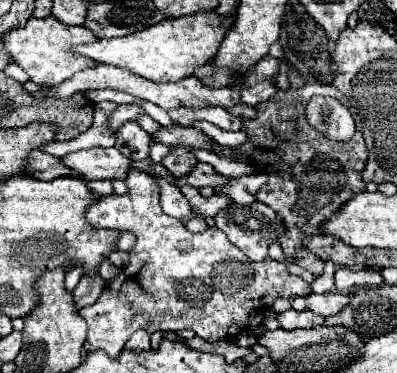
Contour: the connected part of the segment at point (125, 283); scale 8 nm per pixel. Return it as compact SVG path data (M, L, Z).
M129 169L125 183L125 195L97 197L85 211L85 221L95 229L125 229L137 237L121 273L107 281L93 305L79 311L89 325L87 353L103 349L109 357L117 357L139 327L151 333L191 329L211 343L233 339L245 329L247 315L253 309L269 309L279 297L291 297L293 293L309 295L313 291L301 277L291 275L281 261L267 257L255 263L245 259L245 253L233 247L217 227L207 227L203 233L187 231L179 219L161 211L159 189L149 173Z

